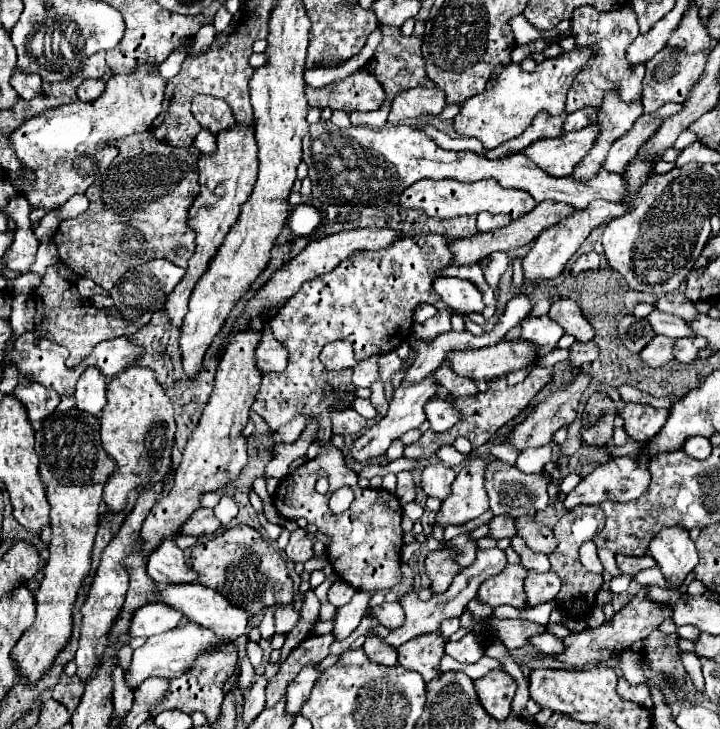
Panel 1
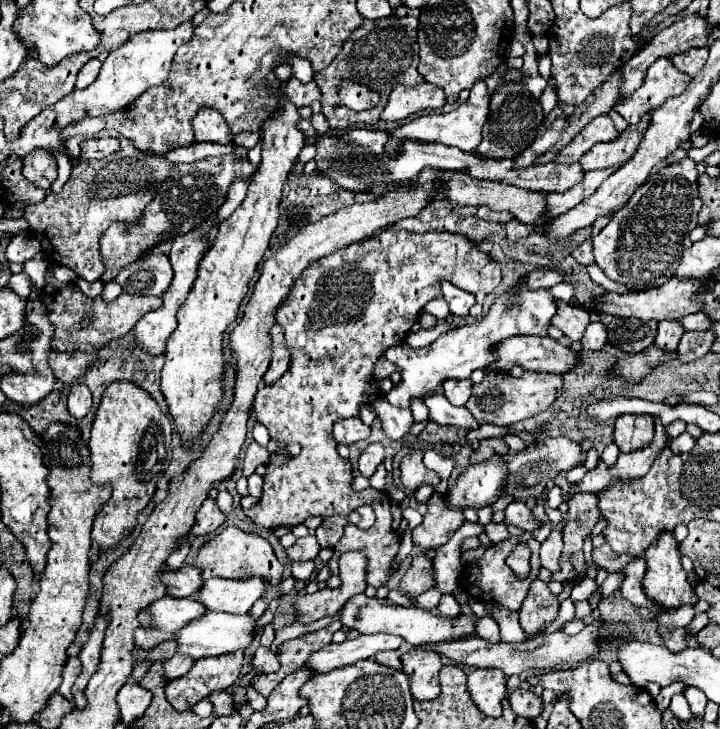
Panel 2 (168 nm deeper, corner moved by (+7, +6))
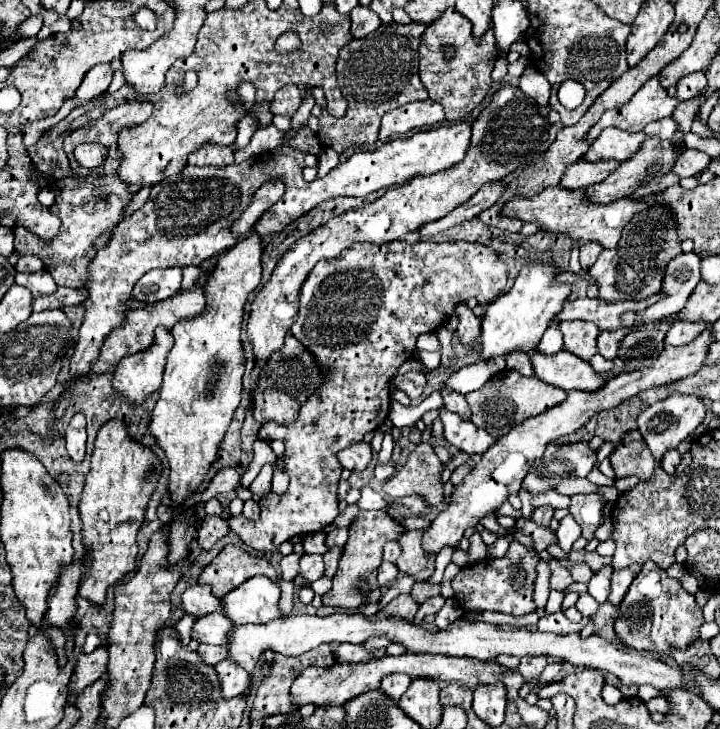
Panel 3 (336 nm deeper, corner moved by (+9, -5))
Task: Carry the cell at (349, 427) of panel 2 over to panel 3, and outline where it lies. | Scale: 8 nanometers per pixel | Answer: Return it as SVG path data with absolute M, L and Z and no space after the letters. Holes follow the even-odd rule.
M355 443L353 447L347 447L343 449L337 457L339 457L339 463L349 469L349 471L363 471L369 461L371 461L371 455L373 455L373 449L369 443Z

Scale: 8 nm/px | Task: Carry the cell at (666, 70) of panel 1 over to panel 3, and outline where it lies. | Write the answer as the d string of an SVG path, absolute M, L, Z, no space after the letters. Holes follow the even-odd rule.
M653 77L633 95L633 99L627 105L605 111L603 117L589 131L587 141L593 143L605 127L619 127L623 131L633 131L633 133L643 131L647 123L669 117L675 111L677 103L679 101L661 87L659 77Z

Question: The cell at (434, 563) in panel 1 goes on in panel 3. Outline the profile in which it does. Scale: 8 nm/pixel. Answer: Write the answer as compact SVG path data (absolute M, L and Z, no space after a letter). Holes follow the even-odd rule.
M399 595L391 603L387 603L379 613L375 613L371 617L371 621L385 619L385 617L397 617L397 619L403 619L403 621L413 621L417 609L419 609L419 605L413 601L411 595Z

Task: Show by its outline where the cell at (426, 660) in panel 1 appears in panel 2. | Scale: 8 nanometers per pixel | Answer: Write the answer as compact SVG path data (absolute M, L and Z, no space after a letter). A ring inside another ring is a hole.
M421 646L411 648L401 654L403 672L411 674L411 694L415 700L433 700L439 696L439 668L441 658L433 650L425 650Z

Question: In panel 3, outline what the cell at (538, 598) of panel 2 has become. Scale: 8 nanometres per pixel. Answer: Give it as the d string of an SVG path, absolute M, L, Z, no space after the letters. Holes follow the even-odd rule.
M545 657L521 659L519 671L521 671L525 683L539 683L539 677L541 677L541 673L543 673L545 667L547 667L547 659L545 659Z

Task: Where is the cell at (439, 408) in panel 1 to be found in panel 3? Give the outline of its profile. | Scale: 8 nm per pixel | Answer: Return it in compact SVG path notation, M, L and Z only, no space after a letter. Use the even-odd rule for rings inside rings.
M441 411L441 421L445 425L445 439L469 455L485 453L497 441L485 429L475 427L471 421L465 421L451 411Z

